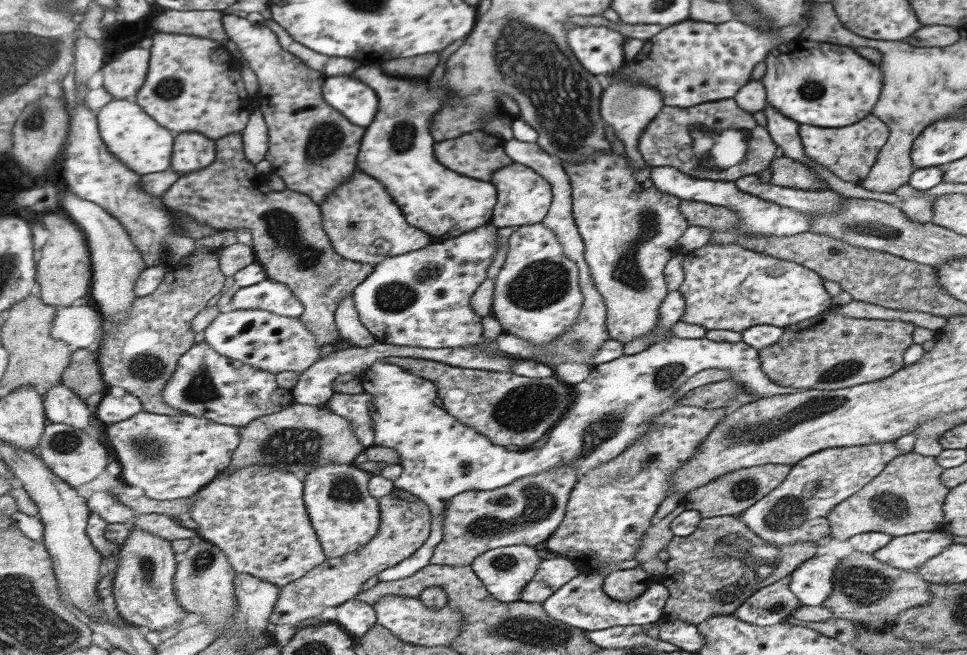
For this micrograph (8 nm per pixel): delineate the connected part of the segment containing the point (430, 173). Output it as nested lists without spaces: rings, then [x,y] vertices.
[[[363,66],[353,71],[353,76],[365,82],[379,98],[375,118],[365,127],[356,167],[375,177],[392,196],[393,204],[404,215],[407,224],[429,235],[434,242],[460,236],[473,228],[484,227],[492,219],[496,205],[496,188],[489,182],[479,182],[445,170],[435,162],[432,148],[430,121],[449,100],[447,88],[423,86],[417,80],[391,78],[379,68]]]

